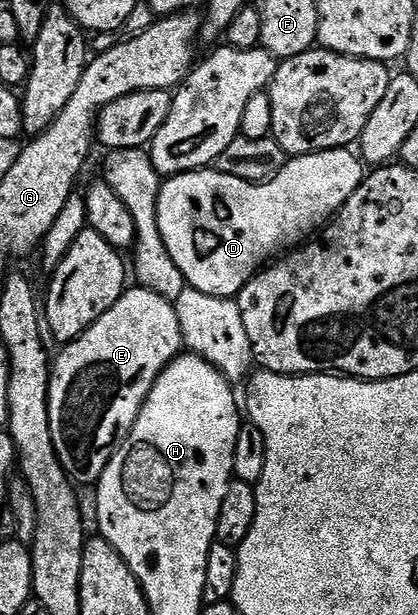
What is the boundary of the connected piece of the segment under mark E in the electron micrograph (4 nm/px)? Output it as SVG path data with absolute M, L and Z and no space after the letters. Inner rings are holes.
M140 285L130 286L119 297L119 301L115 301L115 305L111 305L111 309L107 309L107 313L103 313L103 317L99 317L99 321L95 321L85 332L77 339L64 344L60 348L61 352L56 352L55 358L51 363L51 374L49 376L49 420L51 421L51 441L55 441L55 453L59 457L59 461L63 465L63 469L68 473L74 484L81 483L96 484L100 479L103 469L107 469L107 465L113 459L114 453L120 449L122 443L128 439L131 429L135 425L135 421L139 417L139 413L143 409L143 405L147 401L147 397L151 393L151 389L155 385L155 381L163 373L163 369L172 359L177 358L183 351L183 340L181 338L181 330L179 329L179 317L177 316L177 308L170 300L159 297L159 293L151 293L151 289Z

